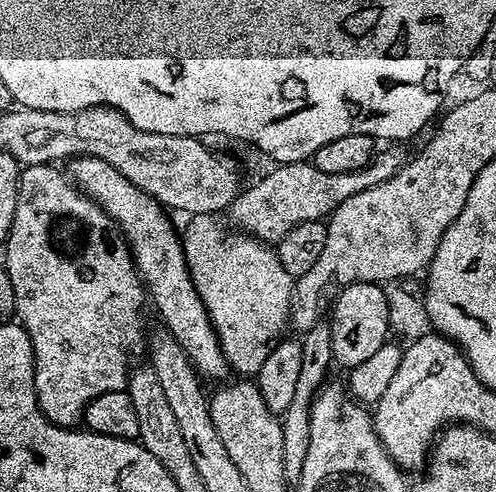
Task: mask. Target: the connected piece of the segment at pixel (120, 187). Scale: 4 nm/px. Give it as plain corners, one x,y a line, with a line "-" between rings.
78,155
68,165
68,175
74,185
94,203
99,204
105,210
106,217
116,225
117,231
118,228
122,231
121,239
134,257
134,266
142,277
145,291
158,307
158,316
162,319
159,321
174,335
176,342
180,342
184,354
194,363
199,377
206,382
225,381
226,372
228,373
226,355
210,321
208,310
192,282
182,241
179,233
174,233
173,222
166,217
167,209
100,158

